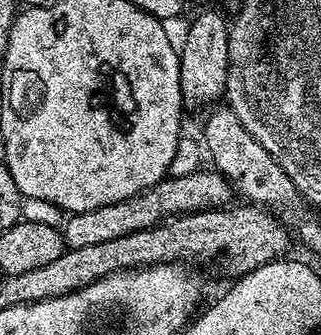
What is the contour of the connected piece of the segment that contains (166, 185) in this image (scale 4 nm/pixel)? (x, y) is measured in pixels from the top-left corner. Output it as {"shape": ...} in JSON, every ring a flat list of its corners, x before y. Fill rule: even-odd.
{"shape":[[202,169,187,173,185,177,166,177,151,189,140,191,127,201,115,201,115,205,99,205,99,209,72,212,66,218,63,228,65,244,68,250,74,251,87,249,87,245,103,245,103,241,119,241,119,237,139,233,179,215,224,208,230,202,228,199,234,195,233,183,216,169]]}

